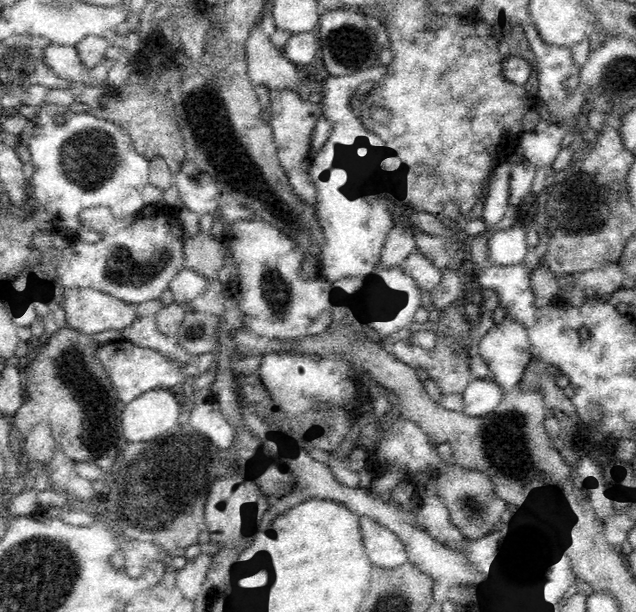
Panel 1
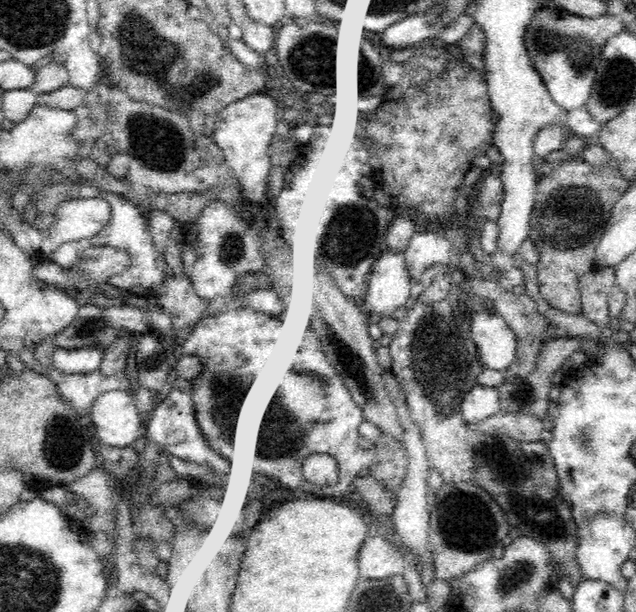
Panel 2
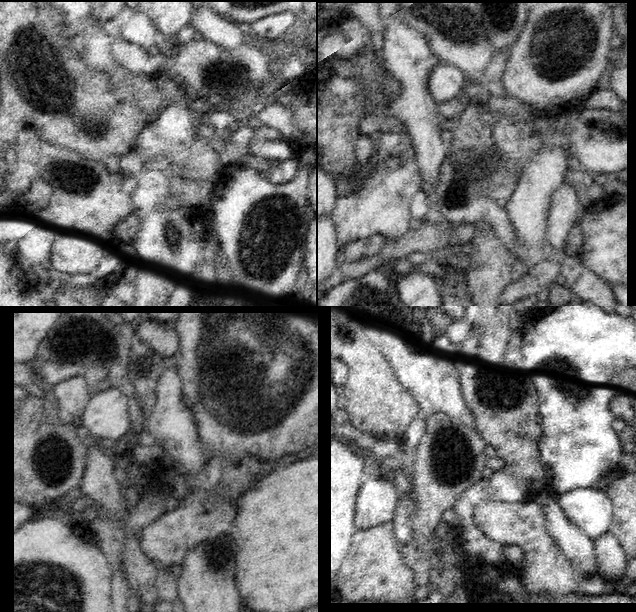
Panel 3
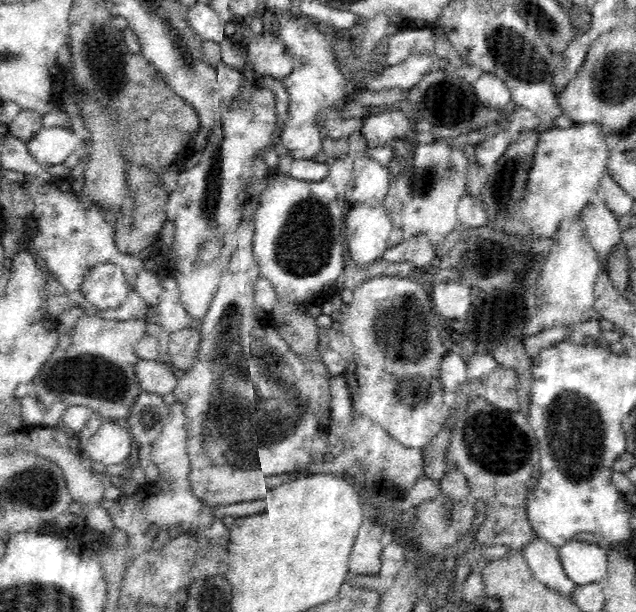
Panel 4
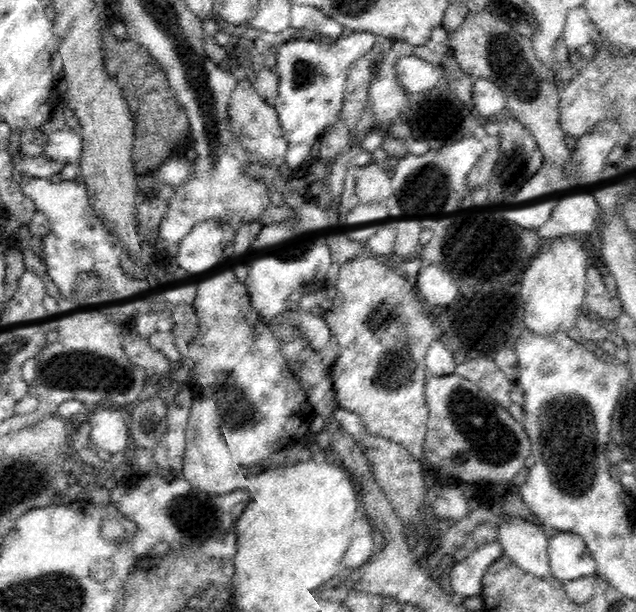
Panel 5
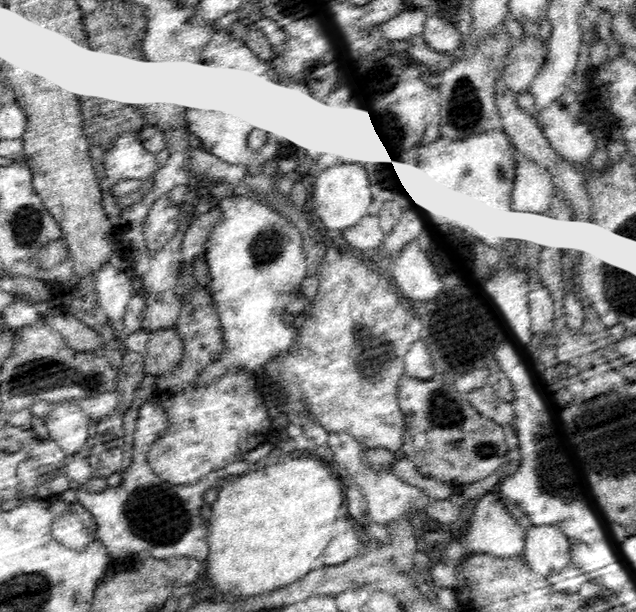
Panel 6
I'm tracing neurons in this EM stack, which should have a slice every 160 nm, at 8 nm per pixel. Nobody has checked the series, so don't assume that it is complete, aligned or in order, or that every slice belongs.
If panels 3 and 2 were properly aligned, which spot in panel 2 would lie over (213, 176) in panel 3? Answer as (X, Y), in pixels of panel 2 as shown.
(275, 173)

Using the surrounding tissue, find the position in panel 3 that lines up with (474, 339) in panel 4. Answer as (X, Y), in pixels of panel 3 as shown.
(457, 318)

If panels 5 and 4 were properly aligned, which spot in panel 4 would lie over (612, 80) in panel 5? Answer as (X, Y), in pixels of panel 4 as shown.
(614, 68)

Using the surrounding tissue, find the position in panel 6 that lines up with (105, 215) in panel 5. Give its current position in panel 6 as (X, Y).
(53, 188)

